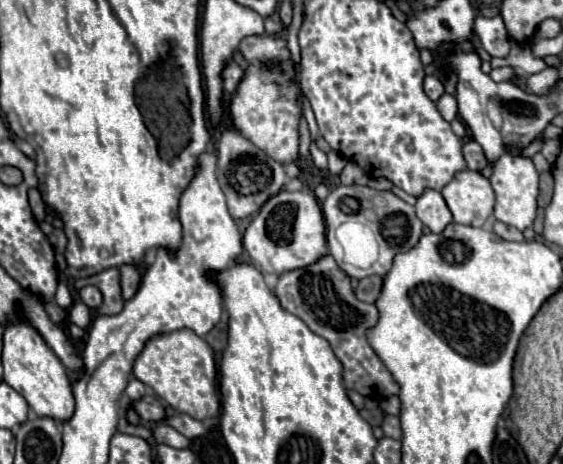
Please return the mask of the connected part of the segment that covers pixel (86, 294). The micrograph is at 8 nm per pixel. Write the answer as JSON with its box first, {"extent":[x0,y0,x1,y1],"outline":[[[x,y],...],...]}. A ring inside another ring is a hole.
{"extent":[79,286,101,310],"outline":[[[85,286],[85,288],[81,288],[79,296],[81,296],[81,300],[83,300],[91,310],[95,310],[95,308],[101,306],[101,292],[99,292],[99,288],[95,288],[95,286]]]}

